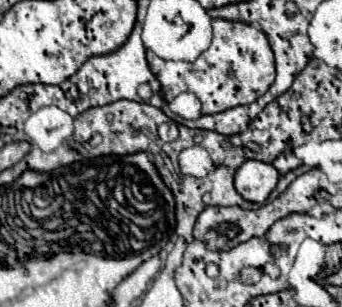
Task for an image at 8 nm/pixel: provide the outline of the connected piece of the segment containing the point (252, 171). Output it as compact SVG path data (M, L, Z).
M246 160L236 170L234 188L244 200L262 204L266 202L270 192L276 188L278 176L280 174L272 164L264 164L258 160Z

